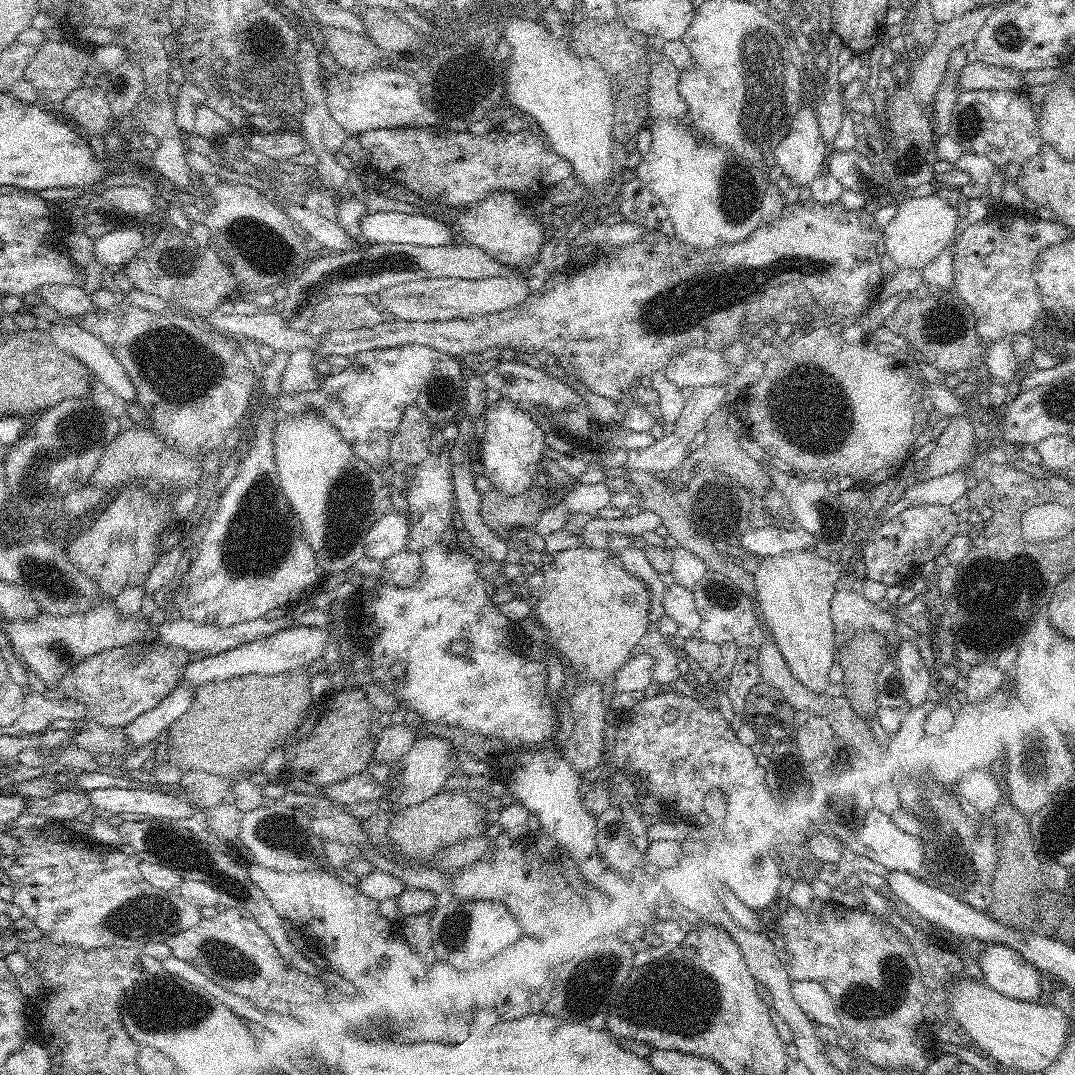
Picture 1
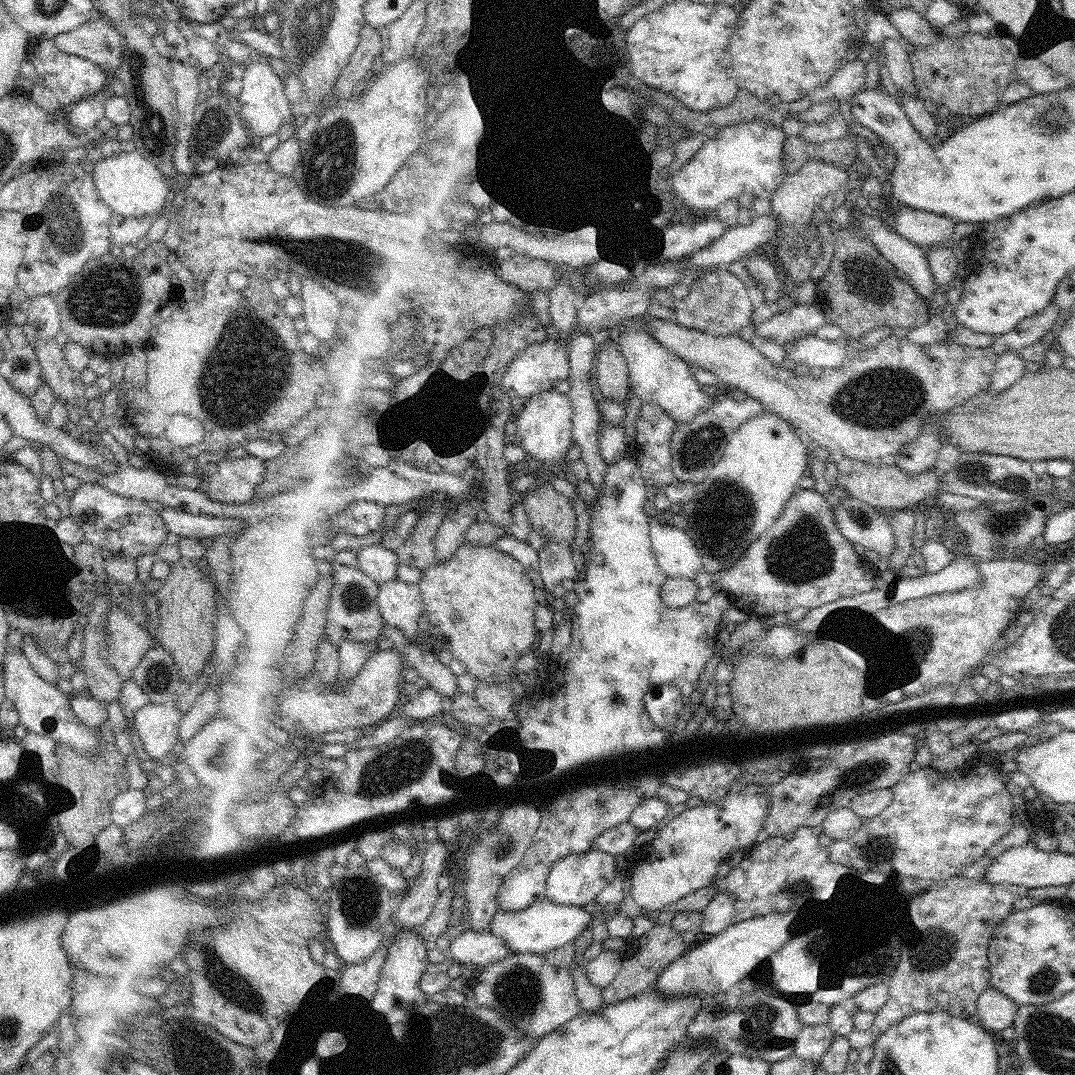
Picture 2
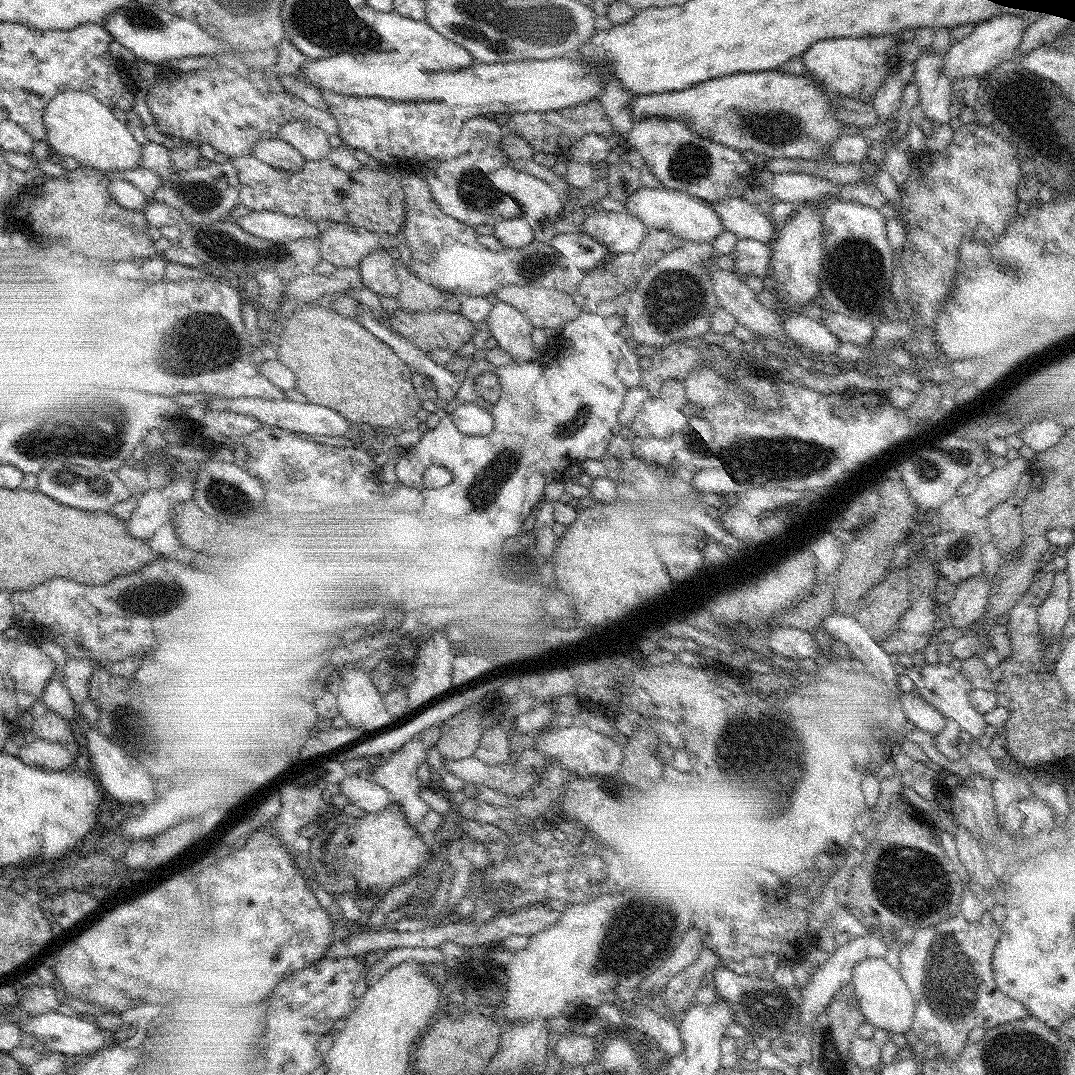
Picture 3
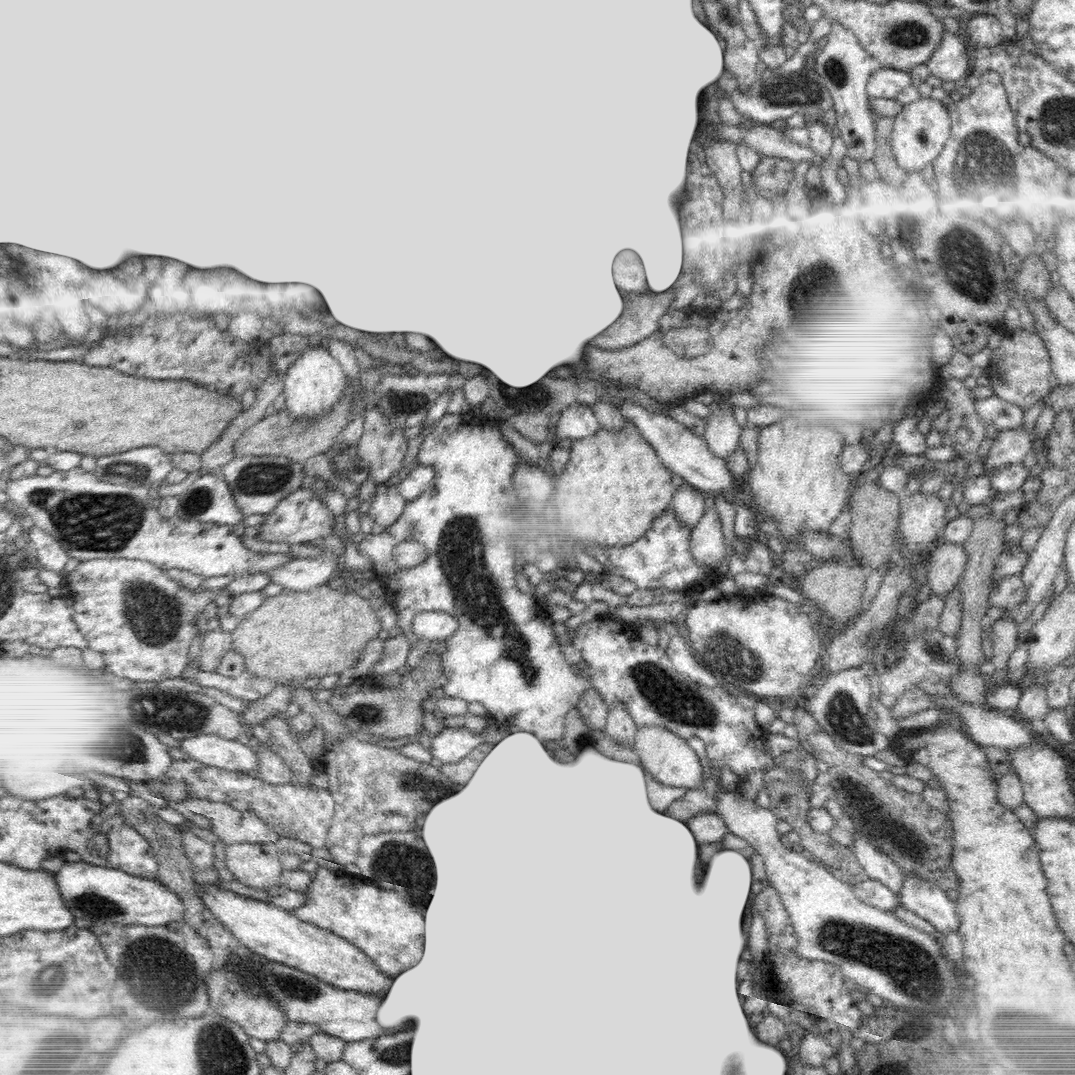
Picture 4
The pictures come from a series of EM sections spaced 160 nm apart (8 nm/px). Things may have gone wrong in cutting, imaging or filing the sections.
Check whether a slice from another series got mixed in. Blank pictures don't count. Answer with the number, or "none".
none

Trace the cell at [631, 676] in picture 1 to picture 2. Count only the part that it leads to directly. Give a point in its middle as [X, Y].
[426, 666]

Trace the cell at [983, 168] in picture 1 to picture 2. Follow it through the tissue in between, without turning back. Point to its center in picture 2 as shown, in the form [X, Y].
[85, 115]

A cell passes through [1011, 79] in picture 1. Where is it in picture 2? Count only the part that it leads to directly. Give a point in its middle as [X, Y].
[96, 40]

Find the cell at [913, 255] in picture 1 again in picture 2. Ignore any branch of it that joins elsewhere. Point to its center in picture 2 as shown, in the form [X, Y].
[128, 185]

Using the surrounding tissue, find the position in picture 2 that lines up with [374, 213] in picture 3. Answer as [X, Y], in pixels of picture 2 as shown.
[769, 779]

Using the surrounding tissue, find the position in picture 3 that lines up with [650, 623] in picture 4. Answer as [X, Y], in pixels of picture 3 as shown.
[687, 497]

